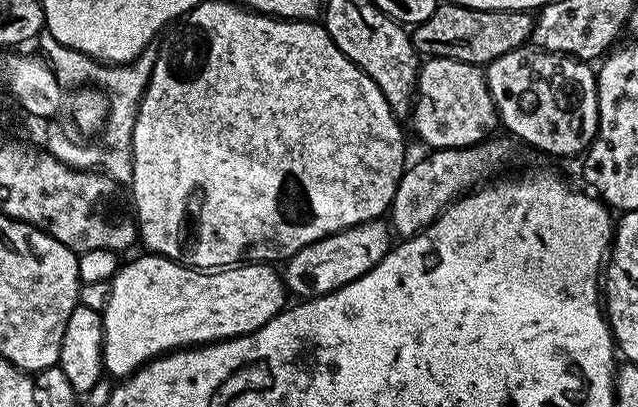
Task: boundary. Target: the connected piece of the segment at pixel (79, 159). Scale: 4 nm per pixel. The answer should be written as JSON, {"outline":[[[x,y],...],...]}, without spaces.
{"outline":[[[46,31],[39,34],[37,45],[44,49],[42,52],[51,68],[55,70],[55,79],[60,86],[94,87],[102,89],[107,96],[107,124],[101,130],[104,149],[82,149],[81,146],[74,145],[59,129],[53,130],[48,135],[46,148],[54,157],[64,161],[66,165],[101,167],[102,172],[108,174],[115,181],[120,183],[130,182],[133,175],[133,167],[131,166],[133,127],[135,126],[143,92],[147,90],[147,84],[155,66],[155,53],[151,51],[142,53],[136,61],[125,65],[109,65],[102,61],[96,61],[93,57],[86,57],[81,51],[57,43],[57,39],[53,39],[53,35]]]}

